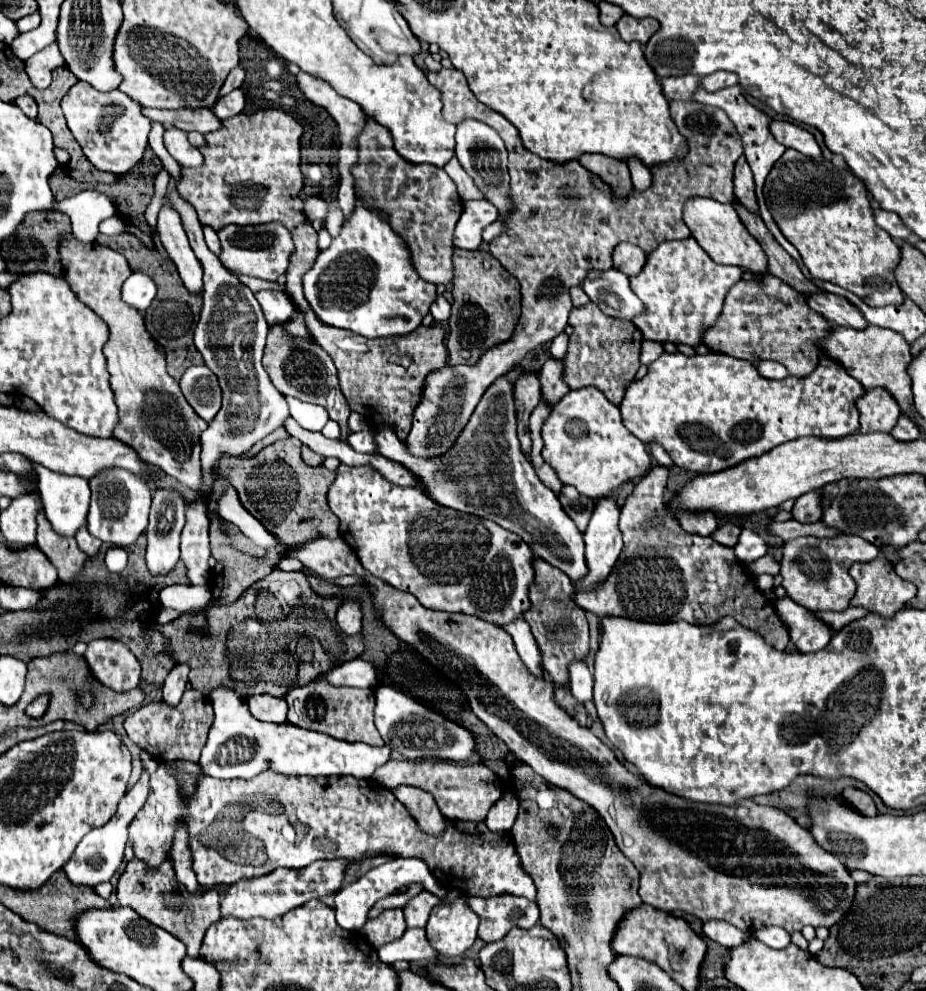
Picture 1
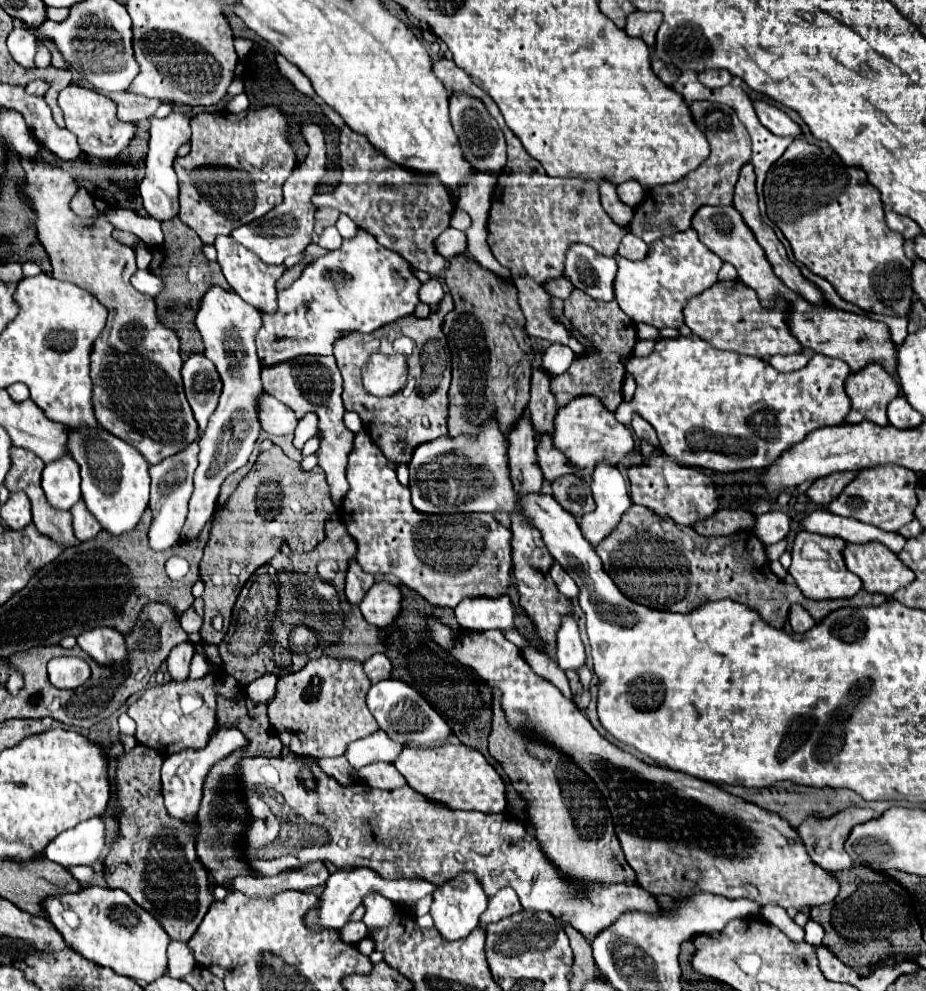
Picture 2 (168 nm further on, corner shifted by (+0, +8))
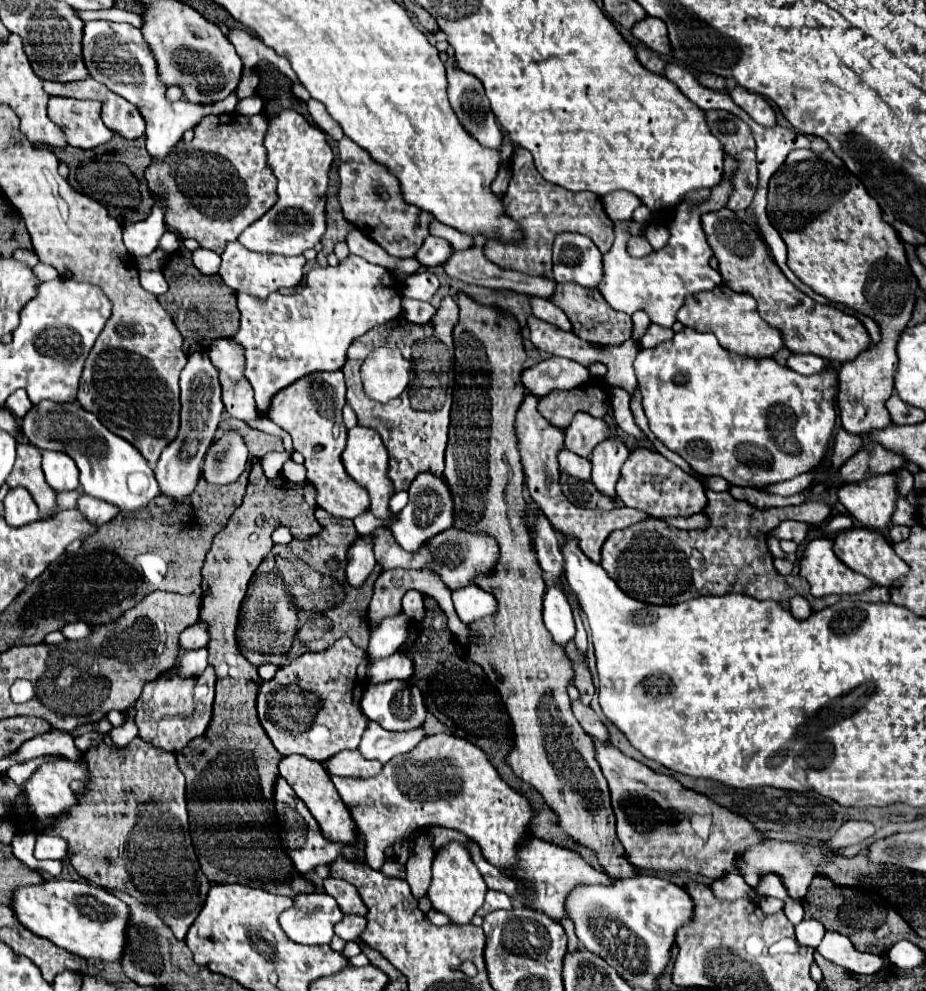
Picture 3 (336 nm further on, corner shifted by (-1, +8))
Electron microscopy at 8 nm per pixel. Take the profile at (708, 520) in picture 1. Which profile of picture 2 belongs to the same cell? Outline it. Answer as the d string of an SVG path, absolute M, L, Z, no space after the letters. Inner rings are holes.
M664 455L648 457L638 465L628 469L630 479L630 499L636 505L644 505L658 517L670 517L680 525L694 525L710 517L718 509L718 499L714 493L714 481L698 469L684 467Z

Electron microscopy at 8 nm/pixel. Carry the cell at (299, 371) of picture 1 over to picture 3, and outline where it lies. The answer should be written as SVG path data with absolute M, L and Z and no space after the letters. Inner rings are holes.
M341 371L309 373L301 377L301 381L287 385L285 389L281 389L281 393L277 393L277 397L273 397L273 401L269 403L269 419L289 431L295 451L305 455L307 481L317 487L317 505L333 517L355 519L357 515L367 511L369 495L347 475L341 463L341 453L347 441L347 429L341 419L343 405L345 381Z

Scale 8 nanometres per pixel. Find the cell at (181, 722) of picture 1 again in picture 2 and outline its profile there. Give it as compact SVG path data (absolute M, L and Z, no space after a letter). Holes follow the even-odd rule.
M206 675L196 681L168 681L146 689L142 697L128 707L128 715L136 721L138 743L150 749L158 749L164 755L184 749L204 749L216 727L214 675Z

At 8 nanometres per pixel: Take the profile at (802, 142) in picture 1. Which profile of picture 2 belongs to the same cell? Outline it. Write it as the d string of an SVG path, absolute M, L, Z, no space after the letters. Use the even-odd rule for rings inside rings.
M754 101L754 111L760 119L760 123L770 129L774 135L782 137L802 137L800 127L778 107L766 103L766 101Z

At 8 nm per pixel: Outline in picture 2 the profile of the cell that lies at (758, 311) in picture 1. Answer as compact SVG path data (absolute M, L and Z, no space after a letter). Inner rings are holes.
M718 281L704 293L692 297L692 301L688 301L684 307L684 323L692 329L692 333L702 337L716 349L726 349L760 359L802 351L802 345L796 341L796 337L792 337L786 325L786 317L788 305L784 299L778 299L774 309L764 309L756 293L740 281Z

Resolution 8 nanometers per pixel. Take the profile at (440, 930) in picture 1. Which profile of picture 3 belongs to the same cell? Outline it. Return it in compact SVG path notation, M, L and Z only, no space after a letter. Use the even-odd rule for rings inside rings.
M459 843L445 845L433 859L433 881L427 891L427 897L433 903L433 909L441 911L451 919L453 925L467 925L475 917L477 909L483 905L487 893L487 885L475 867L471 855Z

